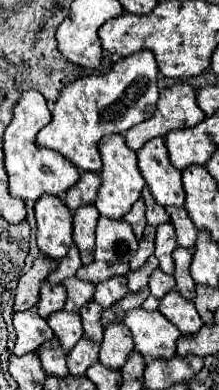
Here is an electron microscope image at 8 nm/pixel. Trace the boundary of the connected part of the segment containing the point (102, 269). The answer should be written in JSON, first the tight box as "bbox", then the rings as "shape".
{"bbox":[77,261,129,285],"shape":[[[93,261],[91,265],[83,265],[77,271],[77,277],[97,285],[97,283],[103,283],[103,281],[107,281],[111,277],[127,275],[127,273],[129,273],[129,265],[127,263],[101,263],[101,261]]]}

